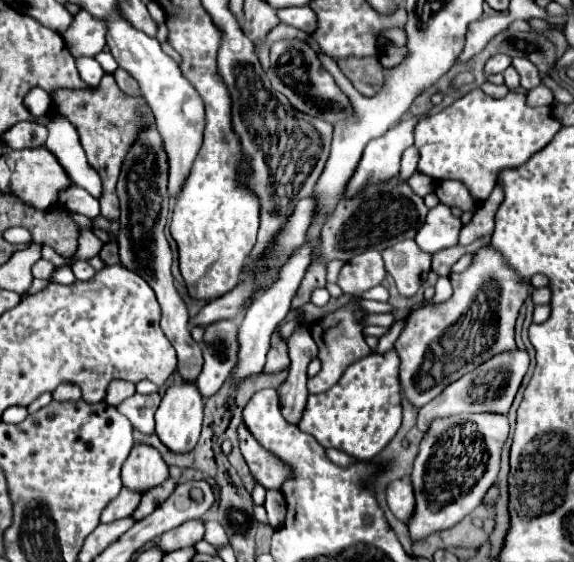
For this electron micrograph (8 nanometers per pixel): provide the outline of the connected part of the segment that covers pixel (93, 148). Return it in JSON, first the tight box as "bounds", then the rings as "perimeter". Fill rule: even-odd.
{"bounds":[51,75,153,219],"perimeter":[[[103,75],[99,87],[95,89],[77,89],[77,91],[57,89],[53,91],[51,99],[53,99],[53,109],[57,109],[77,127],[87,161],[101,175],[101,181],[103,181],[103,193],[99,199],[101,215],[105,215],[107,219],[119,219],[119,199],[115,193],[115,185],[117,185],[117,177],[121,171],[121,163],[135,135],[153,123],[153,115],[145,99],[125,95],[117,87],[113,75]],[[137,109],[139,111],[143,109],[143,113],[137,113]]]}

